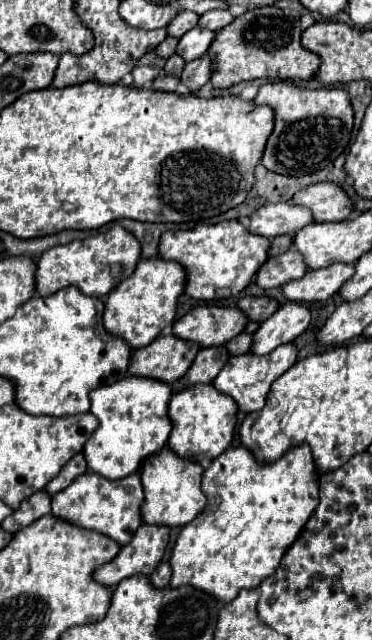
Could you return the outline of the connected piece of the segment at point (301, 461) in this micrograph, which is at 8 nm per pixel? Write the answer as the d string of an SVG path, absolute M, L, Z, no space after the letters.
M308 444L290 448L276 462L260 462L252 456L246 446L228 448L204 472L202 490L208 498L206 508L182 528L178 534L170 564L172 580L170 586L178 588L190 584L200 588L220 602L232 602L242 588L258 588L264 578L268 578L280 564L284 552L298 538L302 526L308 522L318 504L318 472L312 460L312 450Z

